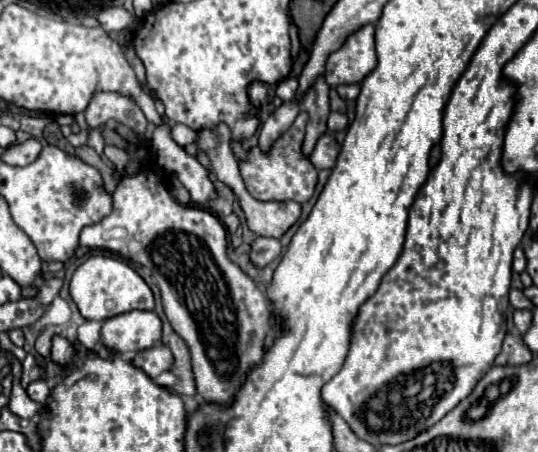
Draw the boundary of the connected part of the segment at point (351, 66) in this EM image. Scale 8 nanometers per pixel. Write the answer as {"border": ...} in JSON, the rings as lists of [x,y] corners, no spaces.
{"border":[[[364,25],[346,43],[334,51],[326,61],[326,81],[330,87],[342,83],[362,83],[362,79],[376,67],[374,25]]]}

